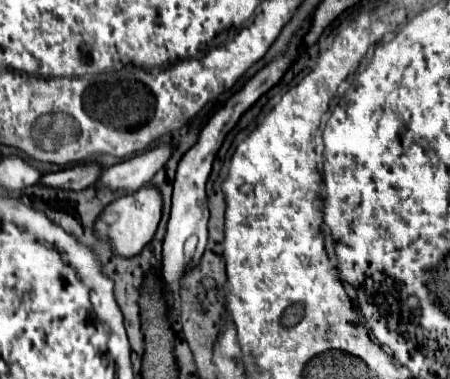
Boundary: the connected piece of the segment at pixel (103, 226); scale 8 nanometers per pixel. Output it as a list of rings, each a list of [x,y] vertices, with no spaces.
[[[150,183],[106,205],[96,221],[96,233],[112,241],[116,255],[132,257],[132,255],[138,255],[144,249],[144,245],[154,237],[160,217],[162,217],[162,193],[154,183]]]

